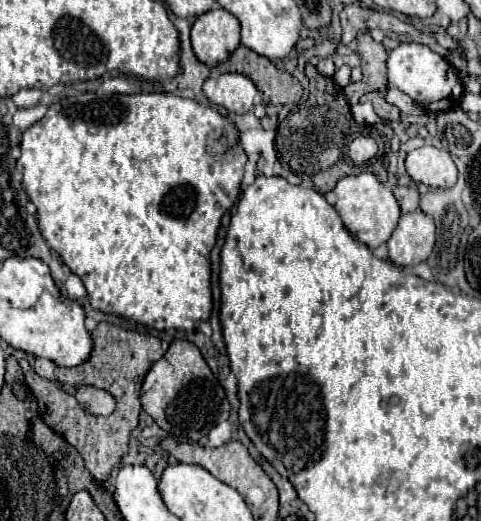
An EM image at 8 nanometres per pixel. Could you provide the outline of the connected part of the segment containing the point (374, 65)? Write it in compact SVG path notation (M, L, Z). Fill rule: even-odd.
M367 32L357 36L357 54L361 58L361 68L363 68L363 80L351 86L345 86L345 96L349 104L357 104L359 98L367 92L379 90L383 92L387 86L387 50L383 44L375 42Z

